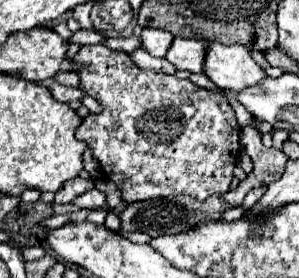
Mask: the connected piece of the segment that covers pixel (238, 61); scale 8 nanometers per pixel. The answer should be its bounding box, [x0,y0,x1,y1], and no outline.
[204,42,266,92]

